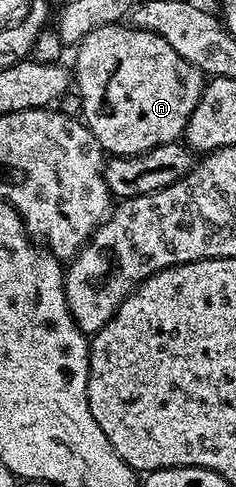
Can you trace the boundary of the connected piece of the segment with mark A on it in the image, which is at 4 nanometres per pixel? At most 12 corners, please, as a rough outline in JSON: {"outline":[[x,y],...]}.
{"outline":[[129,23],[84,37],[80,116],[106,154],[177,141],[206,78]]}

